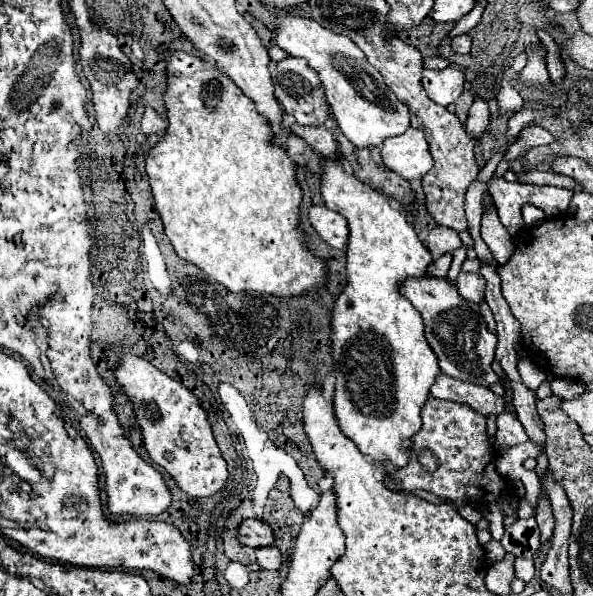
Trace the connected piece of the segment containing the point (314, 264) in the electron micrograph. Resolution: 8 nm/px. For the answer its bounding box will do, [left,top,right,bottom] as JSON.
[146,51,326,299]

